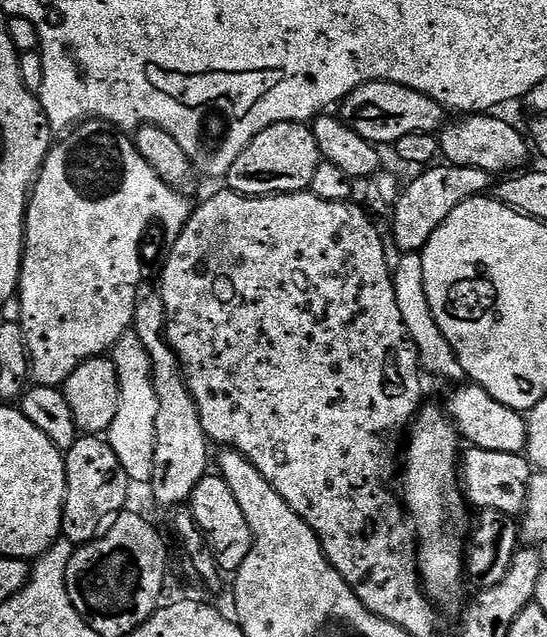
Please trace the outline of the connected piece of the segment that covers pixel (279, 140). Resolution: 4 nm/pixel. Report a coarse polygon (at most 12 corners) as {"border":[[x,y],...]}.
{"border":[[308,123],[267,126],[227,173],[241,196],[303,192],[321,162]]}

